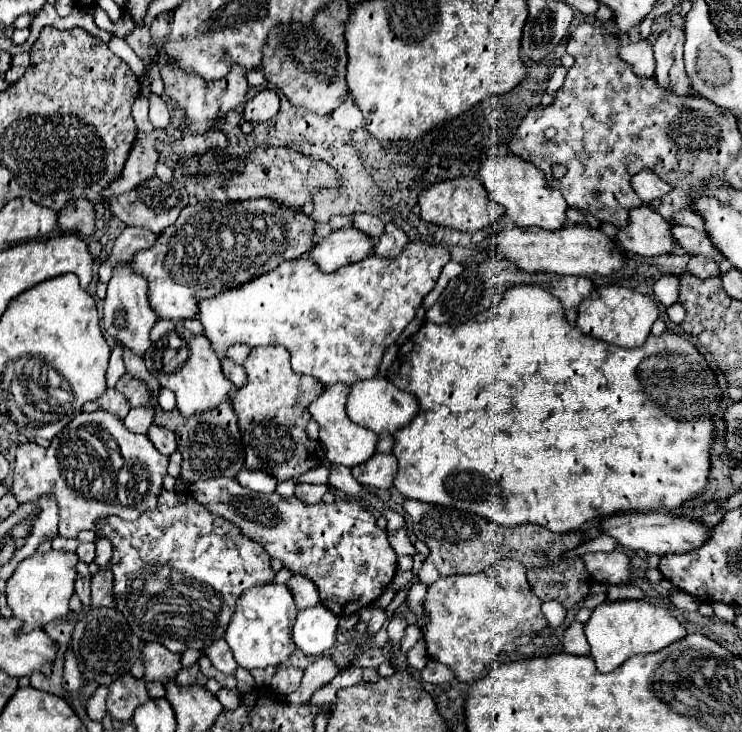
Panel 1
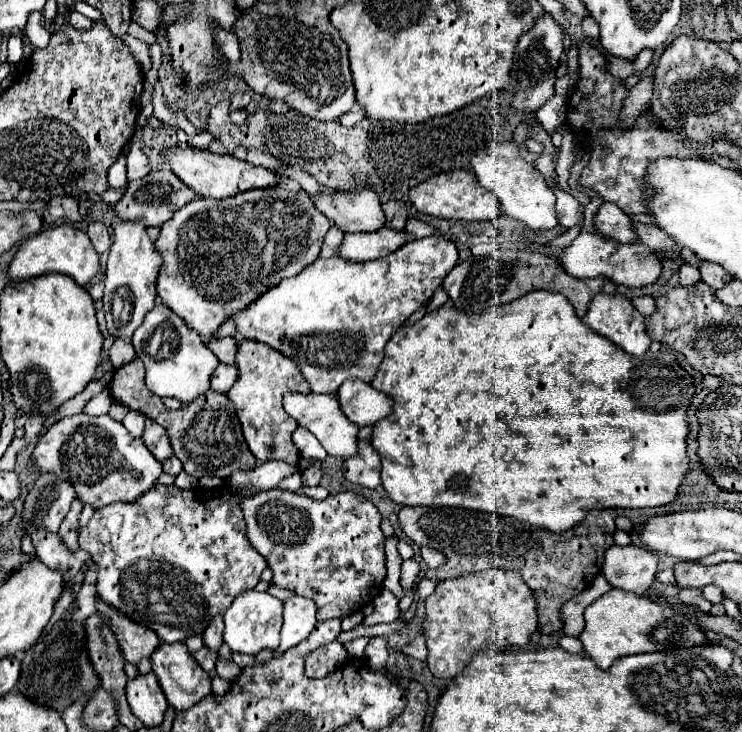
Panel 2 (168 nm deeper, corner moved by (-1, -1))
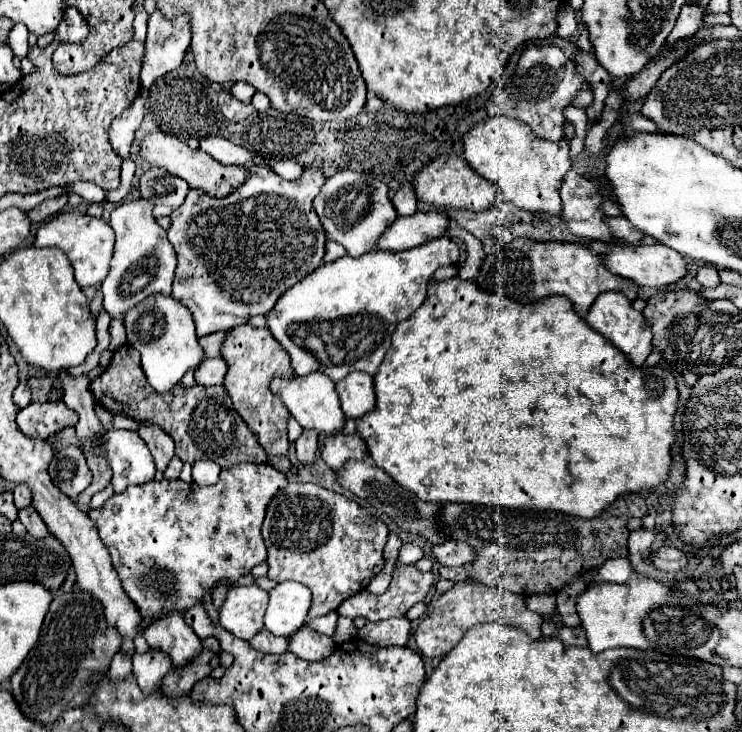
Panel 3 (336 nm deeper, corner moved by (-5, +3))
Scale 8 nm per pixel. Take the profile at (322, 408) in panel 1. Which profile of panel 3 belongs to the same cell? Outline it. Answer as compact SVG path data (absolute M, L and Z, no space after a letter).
M311 372L309 376L293 376L289 380L285 378L273 378L271 380L271 392L283 400L291 416L303 426L303 428L315 428L319 434L335 434L343 426L343 410L339 406L339 398L335 392L335 382L325 376L323 372Z

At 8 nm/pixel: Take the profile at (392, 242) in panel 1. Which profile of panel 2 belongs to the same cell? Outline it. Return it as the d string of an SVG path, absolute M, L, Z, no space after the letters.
M387 202L383 204L383 212L385 212L385 226L391 230L403 230L405 228L405 220L407 220L407 204L403 202Z

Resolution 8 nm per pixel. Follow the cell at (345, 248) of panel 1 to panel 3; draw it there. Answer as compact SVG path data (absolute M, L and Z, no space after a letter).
M429 210L429 212L415 212L405 218L397 218L391 228L383 234L379 242L379 250L409 250L421 246L429 240L441 238L447 234L451 218L443 212Z

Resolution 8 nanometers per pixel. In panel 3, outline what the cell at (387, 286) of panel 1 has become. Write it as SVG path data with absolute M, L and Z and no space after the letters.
M447 236L403 252L375 250L359 258L337 258L289 288L267 314L267 326L291 356L297 376L317 370L335 382L353 370L375 376L397 324L423 304L429 278L437 268L457 262L459 246Z

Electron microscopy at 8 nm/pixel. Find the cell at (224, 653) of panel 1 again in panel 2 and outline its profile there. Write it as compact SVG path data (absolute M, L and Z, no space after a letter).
M215 616L215 620L211 620L209 628L203 634L203 642L205 648L209 648L213 654L219 654L219 648L223 644L223 618Z

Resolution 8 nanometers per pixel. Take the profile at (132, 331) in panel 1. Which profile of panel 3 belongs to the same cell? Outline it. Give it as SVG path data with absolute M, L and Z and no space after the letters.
M151 200L123 202L111 212L111 228L115 230L115 252L111 258L111 270L101 284L103 304L111 318L123 318L127 308L133 308L149 294L171 294L171 282L175 272L175 250L167 240L167 232L157 224L153 216Z

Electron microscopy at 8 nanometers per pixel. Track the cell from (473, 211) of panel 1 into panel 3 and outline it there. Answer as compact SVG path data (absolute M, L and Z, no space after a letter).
M439 156L437 160L433 160L425 168L421 168L413 176L413 188L415 188L417 198L429 206L435 206L435 208L469 208L473 212L483 212L485 208L493 206L497 190L499 190L495 184L491 184L489 180L483 180L483 176L473 172L473 168L457 156Z

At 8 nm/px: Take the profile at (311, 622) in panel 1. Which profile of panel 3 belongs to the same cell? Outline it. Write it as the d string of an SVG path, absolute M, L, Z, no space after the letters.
M281 582L269 592L265 628L275 636L291 636L307 620L311 592L299 582Z

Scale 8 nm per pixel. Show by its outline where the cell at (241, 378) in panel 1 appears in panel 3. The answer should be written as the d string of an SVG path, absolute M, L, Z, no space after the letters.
M205 358L195 370L195 382L201 386L223 384L225 374L227 374L227 364L223 358Z

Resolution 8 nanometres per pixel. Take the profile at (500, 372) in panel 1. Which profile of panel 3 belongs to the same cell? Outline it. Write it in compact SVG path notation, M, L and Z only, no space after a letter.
M429 280L427 298L421 308L393 332L391 348L387 350L379 372L375 374L375 410L357 420L357 432L367 444L369 458L379 468L383 468L399 486L415 492L421 500L441 504L469 502L503 508L559 510L581 518L593 518L609 508L623 492L653 488L667 480L671 464L669 448L675 440L673 414L679 398L675 384L677 380L667 368L631 368L631 364L623 360L623 354L613 344L607 344L603 336L591 332L591 328L587 328L587 324L579 316L575 316L571 300L567 300L565 296L549 296L539 304L515 304L515 301L503 294L483 292L473 280Z

